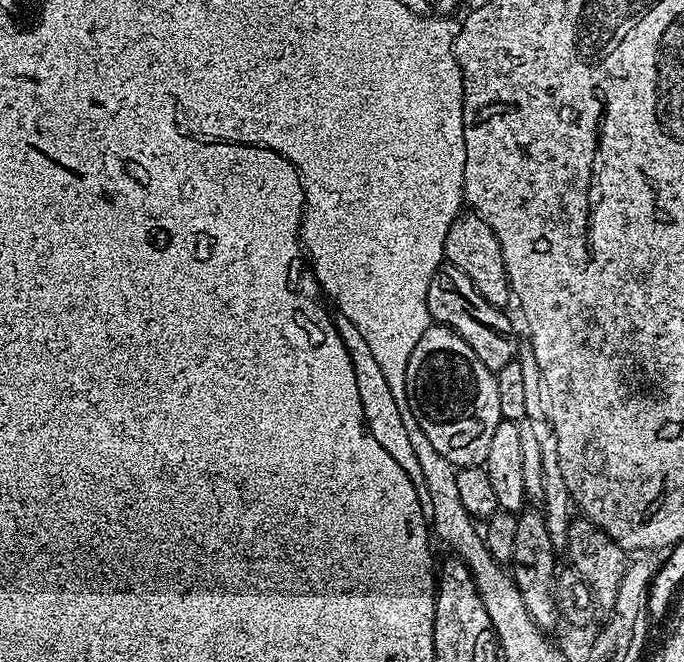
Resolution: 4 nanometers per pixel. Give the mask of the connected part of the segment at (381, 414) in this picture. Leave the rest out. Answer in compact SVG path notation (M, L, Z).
M342 315L335 317L334 323L338 330L339 337L342 338L343 345L351 356L351 365L354 366L354 377L360 396L360 404L363 410L364 422L369 434L374 437L377 444L380 445L388 455L398 463L398 466L405 470L406 476L410 478L417 492L424 492L427 496L427 489L423 481L422 470L419 469L418 458L411 449L410 438L407 437L406 426L402 423L402 418L398 414L398 408L391 397L390 386L387 385L387 378L383 377L383 372L378 367L378 362L374 359L373 351L363 340L362 334L358 331L358 326Z

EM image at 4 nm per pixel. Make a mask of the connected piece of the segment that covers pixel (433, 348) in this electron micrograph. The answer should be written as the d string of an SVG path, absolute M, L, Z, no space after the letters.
M430 326L410 362L406 362L406 398L422 434L442 454L447 464L479 468L490 454L490 441L500 425L496 373L480 361L478 354L458 334L443 326Z

